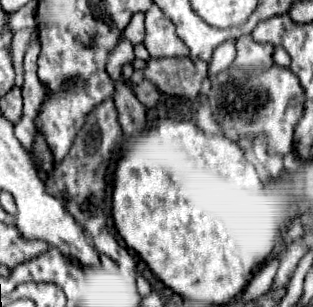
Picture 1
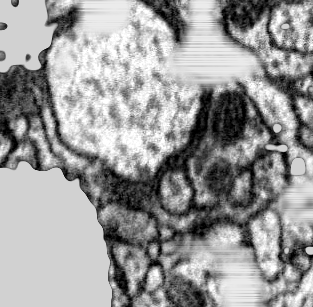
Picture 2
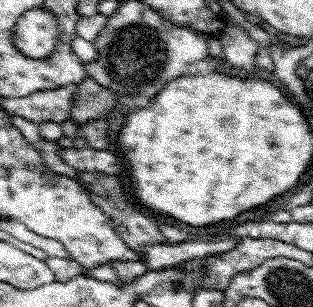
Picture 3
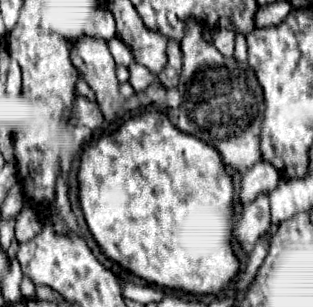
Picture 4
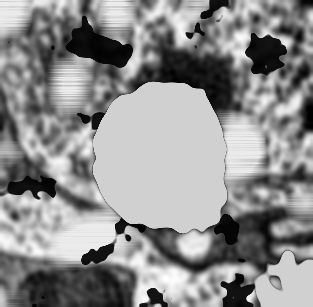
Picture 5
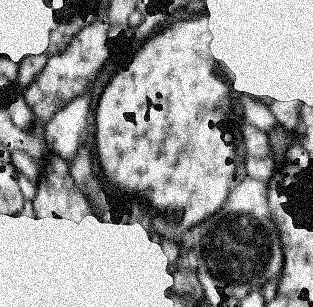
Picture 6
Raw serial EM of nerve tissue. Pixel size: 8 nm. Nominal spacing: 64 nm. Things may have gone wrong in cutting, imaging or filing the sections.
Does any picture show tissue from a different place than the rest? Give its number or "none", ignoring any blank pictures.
5

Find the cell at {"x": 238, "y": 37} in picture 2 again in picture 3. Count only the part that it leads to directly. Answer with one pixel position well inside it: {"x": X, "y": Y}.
{"x": 295, "y": 293}

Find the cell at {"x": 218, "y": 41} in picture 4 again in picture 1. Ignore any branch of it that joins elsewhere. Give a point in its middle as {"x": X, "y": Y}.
{"x": 249, "y": 54}

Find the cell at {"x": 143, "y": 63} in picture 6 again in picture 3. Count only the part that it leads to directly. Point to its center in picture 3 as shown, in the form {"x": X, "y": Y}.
{"x": 208, "y": 147}

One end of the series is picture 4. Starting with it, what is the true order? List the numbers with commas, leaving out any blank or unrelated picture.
4, 6, 3, 1, 2

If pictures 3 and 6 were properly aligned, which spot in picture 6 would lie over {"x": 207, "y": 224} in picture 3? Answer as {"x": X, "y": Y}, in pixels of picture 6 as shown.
{"x": 107, "y": 96}

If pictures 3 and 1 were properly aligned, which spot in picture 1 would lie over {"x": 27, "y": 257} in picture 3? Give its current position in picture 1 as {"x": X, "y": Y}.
{"x": 12, "y": 72}

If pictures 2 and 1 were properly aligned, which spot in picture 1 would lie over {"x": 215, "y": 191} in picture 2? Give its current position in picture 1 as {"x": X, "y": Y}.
{"x": 93, "y": 126}

